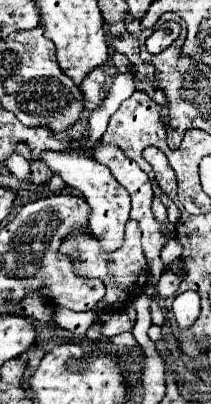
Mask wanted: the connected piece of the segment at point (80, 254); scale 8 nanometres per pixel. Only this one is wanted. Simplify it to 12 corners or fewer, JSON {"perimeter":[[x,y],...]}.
{"perimeter":[[129,220],[119,250],[71,232],[59,252],[107,294],[95,314],[121,312],[147,286],[139,226]]}

